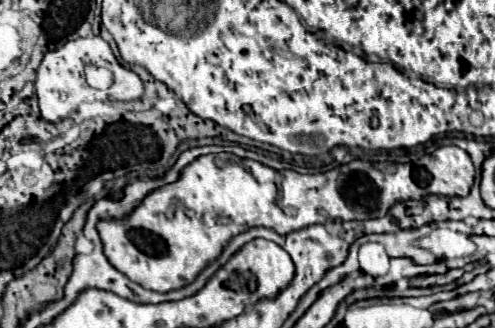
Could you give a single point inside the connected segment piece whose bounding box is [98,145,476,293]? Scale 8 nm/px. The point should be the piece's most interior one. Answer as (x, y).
(165, 242)

